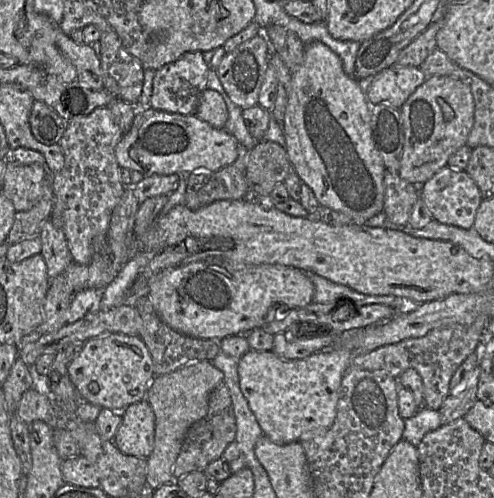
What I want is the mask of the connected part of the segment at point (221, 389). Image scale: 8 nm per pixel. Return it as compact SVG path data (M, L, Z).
M225 383L219 384L211 393L205 417L188 430L173 468L174 479L178 480L191 472L203 472L212 462L221 459L225 449L235 441L236 421L232 400Z

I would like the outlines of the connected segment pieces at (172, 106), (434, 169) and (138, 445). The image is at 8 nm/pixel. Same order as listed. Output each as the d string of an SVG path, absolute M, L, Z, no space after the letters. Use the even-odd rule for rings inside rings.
M197 51L185 53L177 60L155 70L148 106L167 113L194 114L201 93L207 89L209 69L203 58L203 53Z
M451 76L429 77L400 108L404 145L399 176L420 187L444 167L450 157L466 145L474 125L475 104L469 84Z
M147 400L130 405L122 413L115 446L129 456L148 460L154 449L155 414Z

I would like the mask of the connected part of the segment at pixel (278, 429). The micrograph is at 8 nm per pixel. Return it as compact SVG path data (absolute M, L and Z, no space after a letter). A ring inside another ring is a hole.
M330 348L306 359L289 361L273 352L249 350L238 362L239 386L263 434L284 445L302 436L324 434L333 425L342 377L350 368L356 351Z

